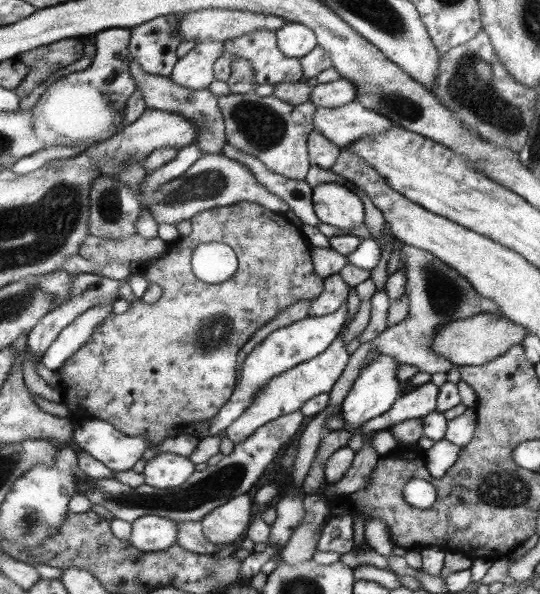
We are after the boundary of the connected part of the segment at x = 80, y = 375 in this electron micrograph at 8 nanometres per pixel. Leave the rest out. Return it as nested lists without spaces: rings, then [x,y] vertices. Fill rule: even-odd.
[[[241,201],[205,210],[190,218],[190,226],[191,232],[167,243],[167,250],[159,258],[143,262],[139,275],[161,288],[159,299],[147,304],[138,298],[123,313],[112,313],[58,372],[61,404],[69,410],[72,420],[107,422],[124,436],[143,438],[147,450],[174,437],[175,429],[199,425],[216,417],[235,390],[237,352],[241,346],[286,306],[318,297],[325,284],[313,272],[309,250],[299,230],[279,213],[273,214],[258,203]],[[205,242],[222,242],[237,254],[239,266],[229,280],[207,284],[195,278],[190,258],[197,245]]]

